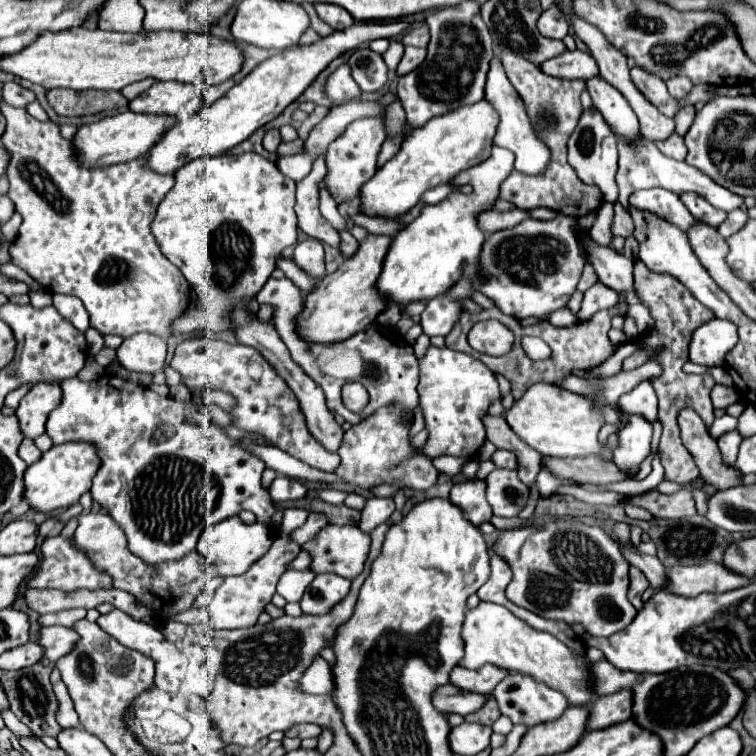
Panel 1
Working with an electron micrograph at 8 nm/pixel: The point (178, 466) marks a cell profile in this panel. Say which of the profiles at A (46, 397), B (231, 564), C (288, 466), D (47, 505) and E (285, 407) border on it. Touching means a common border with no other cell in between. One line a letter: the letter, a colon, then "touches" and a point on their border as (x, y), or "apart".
A: touches (55, 407)
B: touches (213, 525)
C: touches (254, 453)
D: touches (97, 452)
E: touches (197, 388)

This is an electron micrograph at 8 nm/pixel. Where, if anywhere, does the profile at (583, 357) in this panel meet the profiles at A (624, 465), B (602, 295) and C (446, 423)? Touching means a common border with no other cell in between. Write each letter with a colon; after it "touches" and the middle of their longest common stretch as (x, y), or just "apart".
A: apart
B: touches (602, 310)
C: touches (473, 358)

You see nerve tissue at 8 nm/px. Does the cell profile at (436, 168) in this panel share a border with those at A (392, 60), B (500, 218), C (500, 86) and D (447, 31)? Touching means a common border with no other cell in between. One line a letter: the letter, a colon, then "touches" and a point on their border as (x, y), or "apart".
A: apart
B: apart
C: touches (498, 118)
D: touches (424, 124)

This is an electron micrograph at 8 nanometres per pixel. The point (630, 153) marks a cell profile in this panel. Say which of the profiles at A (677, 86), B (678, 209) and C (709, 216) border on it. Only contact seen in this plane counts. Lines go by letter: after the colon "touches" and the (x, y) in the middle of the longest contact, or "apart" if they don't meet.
A: apart
B: touches (652, 188)
C: touches (705, 200)

